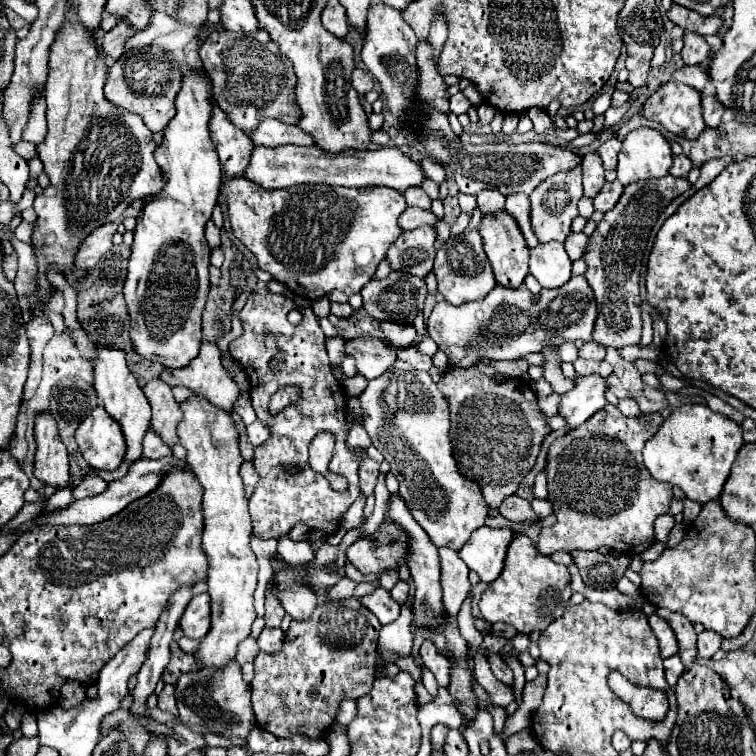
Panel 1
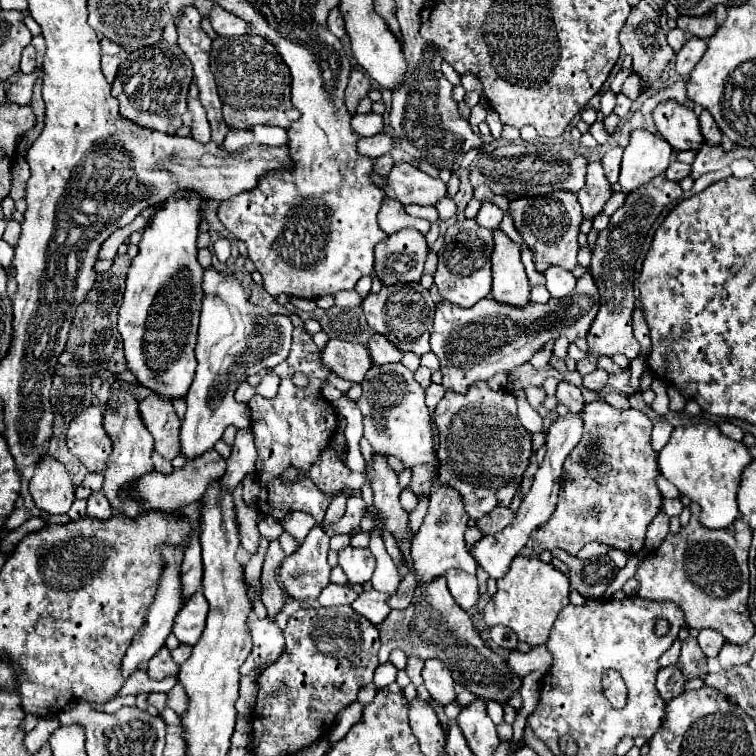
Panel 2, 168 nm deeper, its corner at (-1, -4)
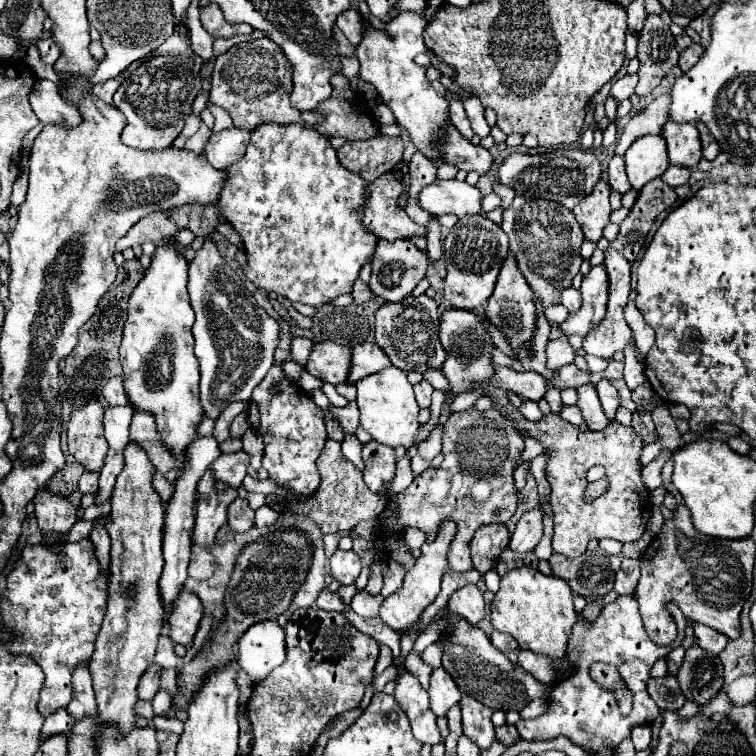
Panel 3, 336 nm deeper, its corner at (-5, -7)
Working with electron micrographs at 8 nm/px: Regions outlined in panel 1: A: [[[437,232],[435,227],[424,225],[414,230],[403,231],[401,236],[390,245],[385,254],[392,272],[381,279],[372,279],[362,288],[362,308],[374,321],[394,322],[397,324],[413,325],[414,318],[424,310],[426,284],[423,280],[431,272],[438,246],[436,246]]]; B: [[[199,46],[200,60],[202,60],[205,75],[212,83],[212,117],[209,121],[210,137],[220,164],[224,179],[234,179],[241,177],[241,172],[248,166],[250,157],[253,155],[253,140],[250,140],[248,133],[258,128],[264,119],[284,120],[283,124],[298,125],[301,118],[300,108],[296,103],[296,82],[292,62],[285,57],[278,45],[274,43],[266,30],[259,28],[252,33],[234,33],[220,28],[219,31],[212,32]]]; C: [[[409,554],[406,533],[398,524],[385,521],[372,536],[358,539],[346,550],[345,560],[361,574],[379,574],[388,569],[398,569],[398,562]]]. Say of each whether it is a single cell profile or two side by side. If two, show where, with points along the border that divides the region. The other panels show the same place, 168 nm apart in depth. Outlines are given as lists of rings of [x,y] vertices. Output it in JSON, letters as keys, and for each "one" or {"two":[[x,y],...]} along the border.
{"A":{"two":[[392,271],[405,271],[422,279]]},"B":{"two":[[212,101],[228,119],[246,135]]},"C":"one"}

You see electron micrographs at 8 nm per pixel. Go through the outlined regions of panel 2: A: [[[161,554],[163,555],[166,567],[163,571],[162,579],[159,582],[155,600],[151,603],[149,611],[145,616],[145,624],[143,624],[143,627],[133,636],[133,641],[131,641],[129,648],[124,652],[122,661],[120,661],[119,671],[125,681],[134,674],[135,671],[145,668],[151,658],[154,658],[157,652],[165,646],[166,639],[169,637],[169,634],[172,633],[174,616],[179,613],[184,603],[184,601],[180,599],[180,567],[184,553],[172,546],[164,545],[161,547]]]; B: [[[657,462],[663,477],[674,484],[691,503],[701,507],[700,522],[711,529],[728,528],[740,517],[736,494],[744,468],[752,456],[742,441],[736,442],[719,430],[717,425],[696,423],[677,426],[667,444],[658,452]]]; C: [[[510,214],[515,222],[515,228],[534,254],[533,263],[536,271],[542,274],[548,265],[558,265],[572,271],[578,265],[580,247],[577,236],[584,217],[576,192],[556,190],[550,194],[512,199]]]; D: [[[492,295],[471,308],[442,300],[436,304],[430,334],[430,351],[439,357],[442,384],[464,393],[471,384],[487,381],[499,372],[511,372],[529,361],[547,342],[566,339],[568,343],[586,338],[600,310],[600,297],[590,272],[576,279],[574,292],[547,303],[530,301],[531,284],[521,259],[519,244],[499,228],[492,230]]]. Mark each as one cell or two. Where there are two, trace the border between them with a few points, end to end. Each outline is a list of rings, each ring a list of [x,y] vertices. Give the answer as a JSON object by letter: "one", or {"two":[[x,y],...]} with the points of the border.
{"A":"one","B":"one","C":"one","D":{"two":[[491,295],[497,301],[520,306],[526,304],[529,300]]}}

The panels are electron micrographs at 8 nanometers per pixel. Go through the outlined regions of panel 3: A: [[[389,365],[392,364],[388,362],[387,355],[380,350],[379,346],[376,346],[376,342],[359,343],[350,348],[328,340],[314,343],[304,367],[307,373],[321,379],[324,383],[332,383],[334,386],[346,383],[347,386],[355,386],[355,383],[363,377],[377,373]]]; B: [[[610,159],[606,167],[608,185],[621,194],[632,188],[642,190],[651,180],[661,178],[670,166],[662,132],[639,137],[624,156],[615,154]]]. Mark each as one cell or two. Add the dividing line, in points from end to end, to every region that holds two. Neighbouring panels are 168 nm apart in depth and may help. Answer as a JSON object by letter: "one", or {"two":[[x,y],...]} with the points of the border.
{"A":{"two":[[351,348],[348,365],[345,382]]},"B":{"two":[[624,156],[626,177],[631,188]]}}

